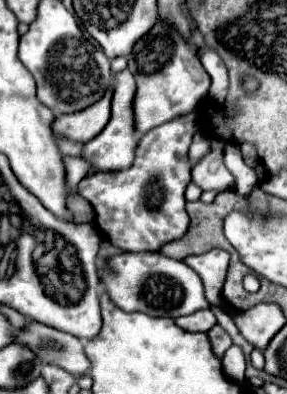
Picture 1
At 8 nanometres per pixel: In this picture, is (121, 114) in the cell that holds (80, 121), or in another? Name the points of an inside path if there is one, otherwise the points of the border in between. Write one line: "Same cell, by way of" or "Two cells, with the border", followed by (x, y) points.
Two cells, with the border (85, 143), (98, 136), (99, 132), (103, 131), (103, 128), (107, 126), (111, 119), (111, 104), (114, 94), (113, 85)

